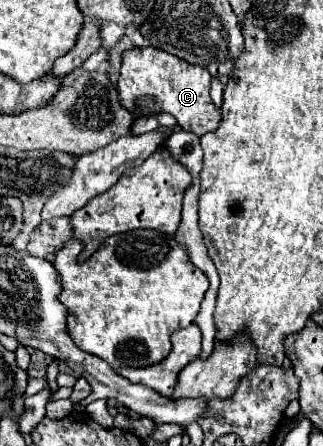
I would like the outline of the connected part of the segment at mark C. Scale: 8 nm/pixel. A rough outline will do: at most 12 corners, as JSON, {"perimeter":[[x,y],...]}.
{"perimeter":[[155,47],[123,53],[119,103],[215,131],[211,75]]}

